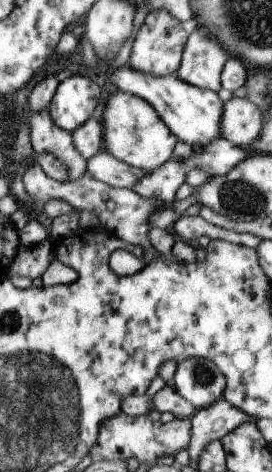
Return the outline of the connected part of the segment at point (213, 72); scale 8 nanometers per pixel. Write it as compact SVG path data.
M202 25L189 35L182 54L177 77L202 89L215 92L221 89L221 73L228 61L226 49L216 37Z

